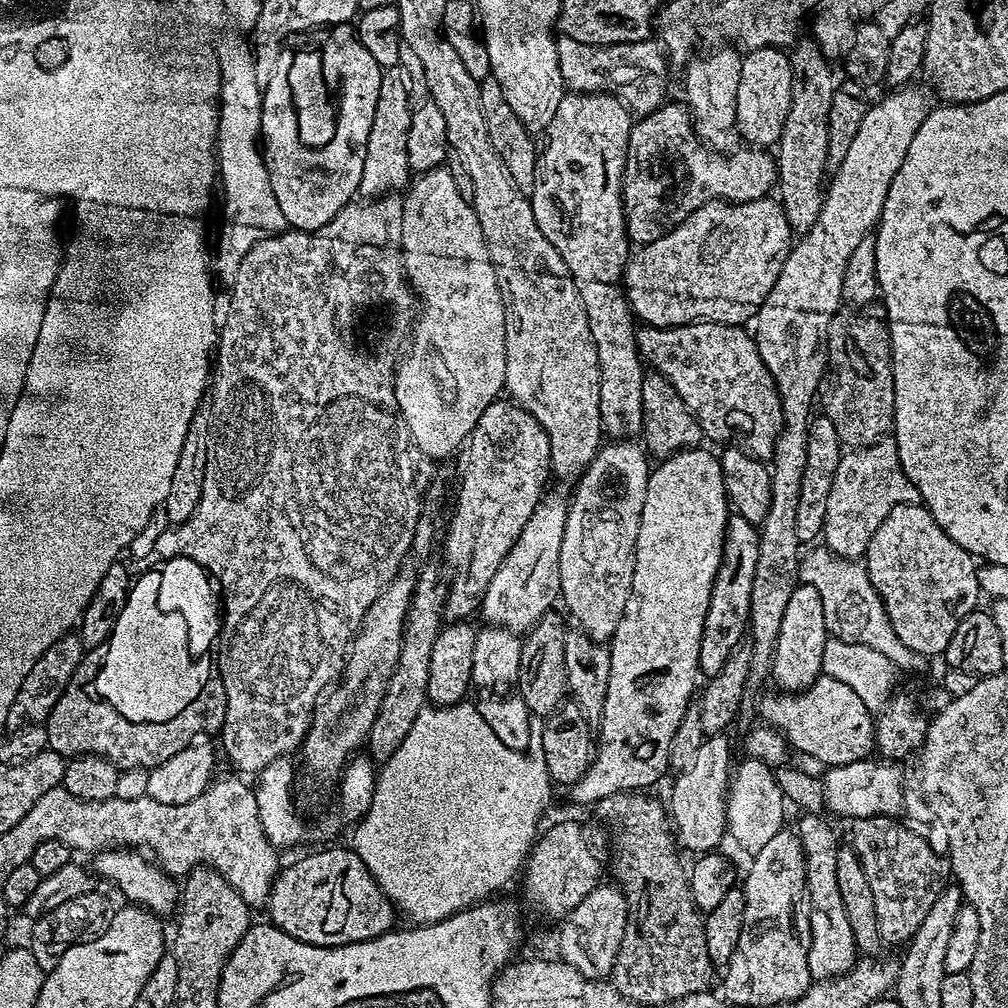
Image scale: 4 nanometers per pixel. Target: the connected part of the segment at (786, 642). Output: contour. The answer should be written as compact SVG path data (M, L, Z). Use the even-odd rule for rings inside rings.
M803 582L796 585L786 614L782 618L782 630L778 630L778 642L772 659L771 679L776 680L777 689L784 692L804 692L822 674L822 654L830 637L826 618L822 610L822 594L814 586Z

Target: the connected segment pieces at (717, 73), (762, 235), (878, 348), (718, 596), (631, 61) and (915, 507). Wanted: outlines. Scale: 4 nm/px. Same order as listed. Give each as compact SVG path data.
M720 48L717 52L708 52L687 65L688 73L684 76L684 92L688 95L687 107L693 116L693 124L696 127L696 135L705 144L716 150L728 150L735 140L738 140L738 129L736 127L736 107L738 106L738 78L742 74L742 56L732 48Z
M761 198L747 202L712 199L691 212L681 224L662 234L662 238L637 247L629 255L622 281L628 303L641 321L644 319L652 326L690 324L703 319L743 325L755 317L762 302L766 302L766 294L774 290L774 282L778 282L778 274L793 240L792 227L788 225L779 199Z
M848 306L836 313L828 331L828 367L820 383L818 404L823 415L834 422L841 445L849 449L866 448L875 440L889 435L894 421L894 370L892 369L892 343L888 333L888 321L883 315L875 316L867 307Z
M732 514L728 518L728 530L724 534L724 560L714 578L710 594L710 610L706 610L706 622L700 643L700 670L705 677L717 676L726 666L732 649L745 643L750 627L750 600L754 590L754 574L758 566L757 525L746 522L746 518Z
M560 34L556 36L556 49L565 89L622 94L629 109L636 114L653 112L665 103L670 60L659 39L647 38L629 44L583 44Z
M920 502L894 506L894 510L882 518L882 526L874 530L874 538L868 543L866 567L877 594L882 598L892 629L906 646L910 646L910 650L926 658L943 654L946 646L950 646L950 638L954 638L954 630L958 630L958 622L962 622L966 614L977 611L979 604L976 603L982 600L976 573L977 557L962 550L962 546L942 530L930 510Z

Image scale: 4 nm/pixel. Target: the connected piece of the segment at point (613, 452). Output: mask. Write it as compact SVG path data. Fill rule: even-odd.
M616 438L605 443L597 452L596 457L588 463L582 475L575 481L576 493L571 493L568 505L568 517L566 518L566 530L562 534L562 550L560 551L560 595L563 607L567 615L577 620L579 631L585 632L592 640L601 642L611 641L612 635L618 630L618 622L622 622L622 614L626 610L626 602L630 598L630 590L634 582L634 562L636 561L636 543L638 542L638 526L642 522L642 502L646 502L646 486L648 485L648 474L650 471L649 453L643 443L632 438Z

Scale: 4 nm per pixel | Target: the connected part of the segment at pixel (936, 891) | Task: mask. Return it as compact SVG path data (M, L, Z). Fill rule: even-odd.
M867 816L852 820L850 826L850 846L858 854L874 894L880 937L885 945L903 945L911 940L918 926L922 926L926 914L930 914L930 908L946 887L946 868L941 853L935 852L919 831L891 816Z

